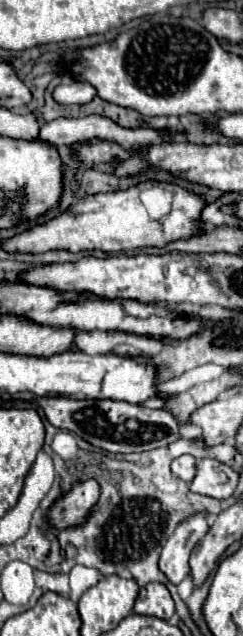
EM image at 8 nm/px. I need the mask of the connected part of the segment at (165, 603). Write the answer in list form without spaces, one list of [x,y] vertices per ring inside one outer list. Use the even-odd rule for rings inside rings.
[[[149,583],[141,587],[133,611],[139,615],[153,615],[159,619],[169,619],[175,613],[175,603],[163,583]]]

